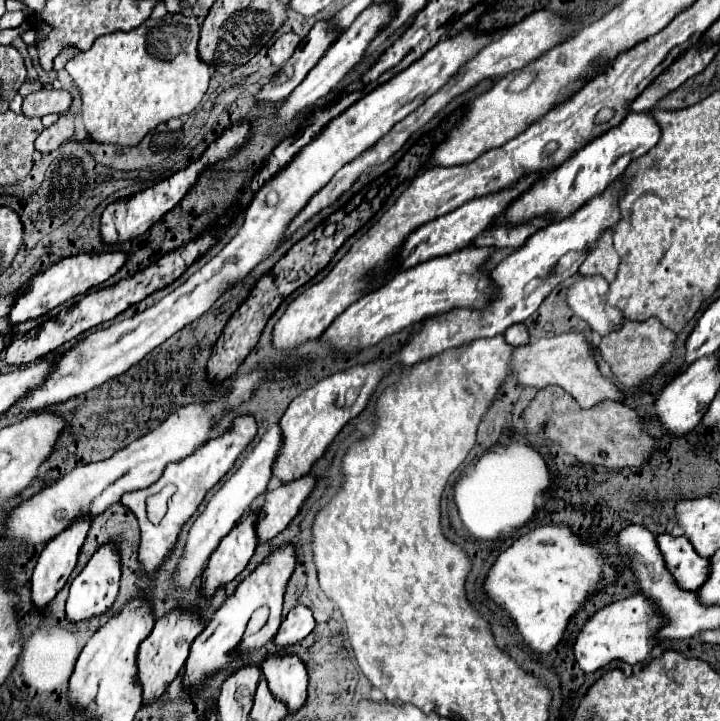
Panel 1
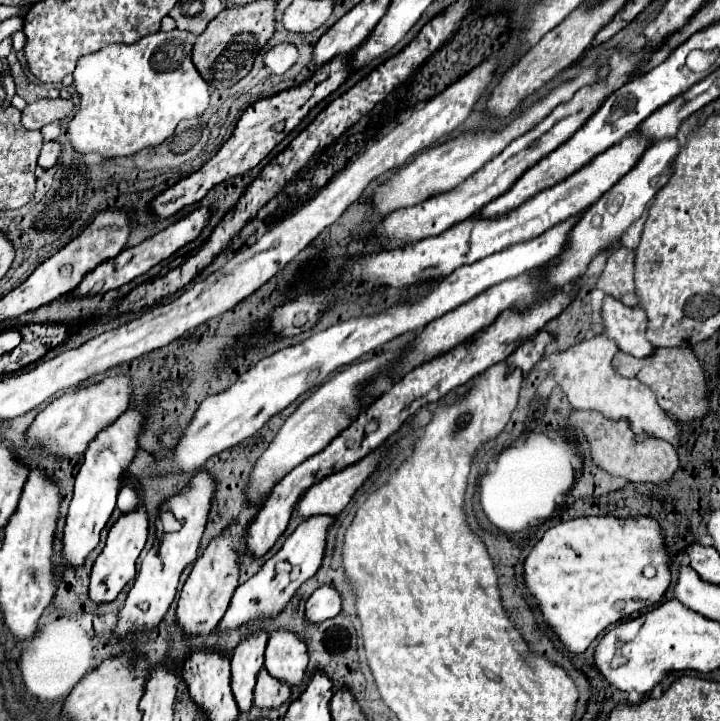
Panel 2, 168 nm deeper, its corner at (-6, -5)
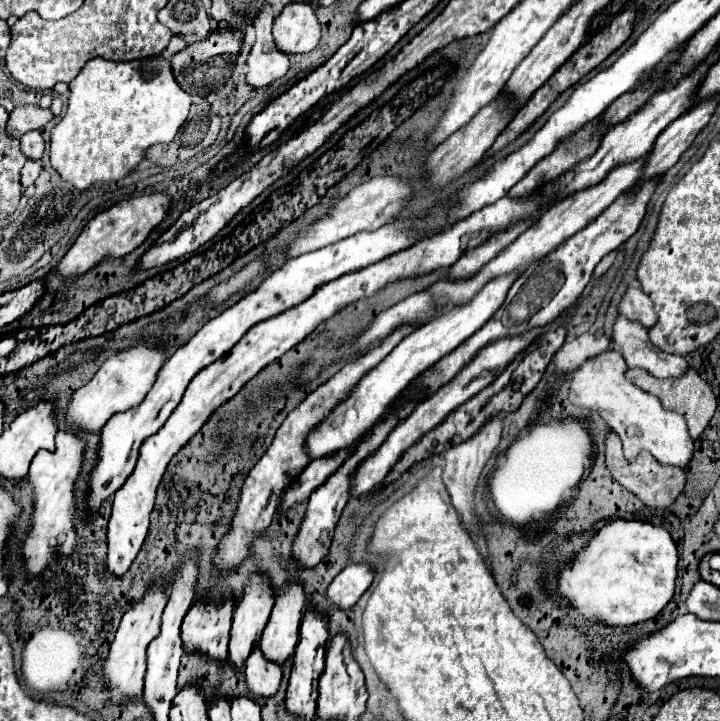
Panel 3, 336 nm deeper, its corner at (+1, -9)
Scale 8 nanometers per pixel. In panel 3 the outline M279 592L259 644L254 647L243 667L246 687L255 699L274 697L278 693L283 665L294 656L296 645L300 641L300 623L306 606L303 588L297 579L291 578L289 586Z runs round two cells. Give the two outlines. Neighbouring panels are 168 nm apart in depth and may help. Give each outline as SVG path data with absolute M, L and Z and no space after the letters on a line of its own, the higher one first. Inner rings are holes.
M291 578L289 586L279 592L258 646L264 658L283 668L294 656L300 641L300 623L306 604L305 593L297 579Z
M258 645L250 653L243 670L246 687L255 699L274 697L278 693L283 675L282 668L264 658Z

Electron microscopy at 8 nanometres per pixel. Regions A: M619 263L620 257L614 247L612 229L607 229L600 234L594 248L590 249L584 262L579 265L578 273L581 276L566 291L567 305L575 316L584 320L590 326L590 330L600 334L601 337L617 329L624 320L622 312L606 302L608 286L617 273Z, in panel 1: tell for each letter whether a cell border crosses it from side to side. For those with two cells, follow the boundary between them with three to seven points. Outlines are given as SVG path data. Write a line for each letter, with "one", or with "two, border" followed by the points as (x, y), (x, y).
A: two, border (581, 275), (598, 273), (608, 283)

